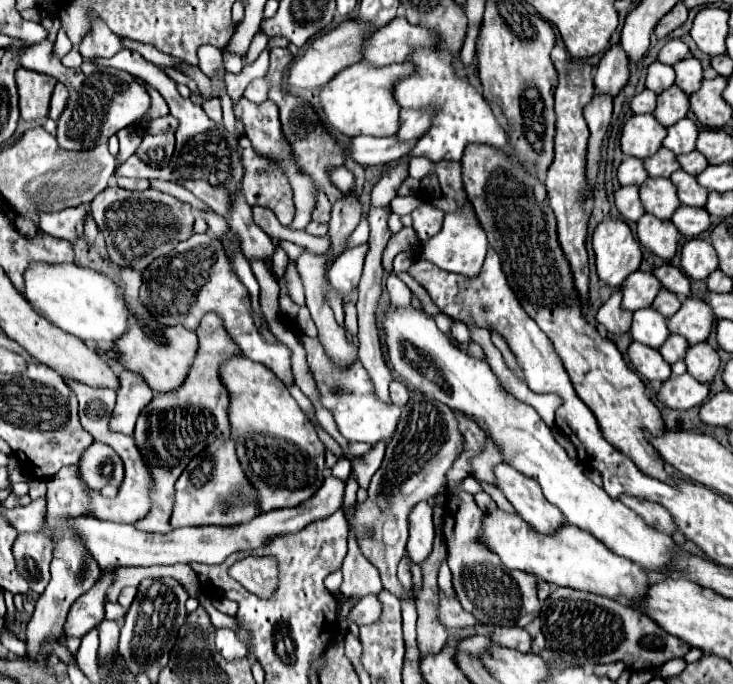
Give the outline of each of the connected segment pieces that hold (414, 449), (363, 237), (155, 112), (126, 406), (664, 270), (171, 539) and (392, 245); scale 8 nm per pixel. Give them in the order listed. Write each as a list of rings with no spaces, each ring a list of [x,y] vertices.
[[[416,393],[402,407],[400,423],[386,447],[382,467],[370,481],[368,499],[354,503],[354,515],[348,527],[354,531],[362,555],[378,569],[384,589],[398,599],[410,593],[396,577],[396,567],[408,541],[408,515],[416,503],[426,501],[446,487],[446,471],[458,457],[458,451],[462,451],[462,437],[458,435],[452,411],[436,399]]]
[[[366,217],[360,219],[360,225],[352,233],[352,237],[348,239],[348,249],[354,247],[354,245],[358,245],[358,243],[364,243],[364,241],[368,241],[368,221],[366,221]]]
[[[146,85],[146,91],[150,91],[152,105],[150,105],[150,109],[146,111],[146,115],[140,121],[150,121],[150,119],[156,119],[156,117],[168,115],[168,107],[166,107],[166,101],[162,99],[162,95],[154,87],[148,87],[148,85]]]
[[[124,369],[120,373],[120,383],[122,387],[118,389],[118,399],[116,407],[112,411],[110,419],[110,431],[132,435],[134,433],[134,423],[140,415],[140,411],[152,401],[152,389],[148,383],[142,379],[142,375]]]
[[[670,263],[656,267],[652,271],[652,275],[656,275],[656,279],[662,283],[664,289],[668,289],[668,291],[672,291],[676,295],[682,295],[682,297],[690,295],[690,281],[688,281],[688,277],[680,269],[672,267]]]
[[[334,475],[324,479],[324,485],[318,489],[318,493],[308,499],[306,503],[290,509],[276,509],[266,511],[258,517],[254,517],[248,523],[236,525],[234,529],[220,529],[220,527],[180,527],[174,533],[158,535],[158,533],[146,533],[138,531],[134,525],[126,523],[110,523],[94,517],[82,517],[82,519],[70,519],[70,529],[78,531],[82,539],[86,539],[86,547],[98,561],[98,565],[104,569],[108,565],[114,567],[150,567],[150,565],[174,565],[174,563],[208,563],[216,565],[222,563],[228,555],[242,549],[256,549],[266,543],[266,539],[280,535],[280,533],[294,533],[312,523],[314,519],[324,519],[326,515],[332,515],[338,511],[344,503],[344,489],[346,483]]]
[[[403,227],[392,235],[382,255],[382,266],[389,274],[393,271],[393,261],[402,251],[412,250],[420,245],[413,227]]]

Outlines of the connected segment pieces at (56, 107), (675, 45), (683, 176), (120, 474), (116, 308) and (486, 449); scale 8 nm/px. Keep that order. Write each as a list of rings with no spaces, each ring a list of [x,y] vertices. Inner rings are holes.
[[[56,85],[54,93],[52,93],[52,101],[50,101],[50,111],[48,117],[50,119],[58,119],[58,115],[62,113],[62,107],[66,107],[66,99],[68,99],[68,91],[64,85]]]
[[[670,39],[658,53],[658,61],[664,65],[674,65],[676,61],[688,57],[688,45],[680,39]]]
[[[678,169],[672,173],[670,181],[676,185],[678,199],[682,201],[682,205],[690,205],[690,207],[704,207],[706,205],[708,191],[698,185],[694,175],[688,175],[686,171]]]
[[[92,443],[80,457],[80,475],[84,483],[96,491],[104,485],[120,487],[124,479],[124,465],[112,447]]]
[[[34,263],[28,267],[24,295],[32,307],[56,327],[76,335],[82,341],[94,341],[98,345],[114,343],[128,331],[128,307],[122,289],[106,275],[92,269],[78,267],[74,263],[46,265]]]
[[[486,433],[486,445],[482,447],[482,451],[478,455],[474,455],[470,459],[470,465],[472,465],[472,473],[478,481],[484,481],[484,483],[490,483],[496,487],[496,479],[494,479],[494,467],[504,463],[502,459],[502,453],[498,449],[498,445],[492,441],[492,437]]]

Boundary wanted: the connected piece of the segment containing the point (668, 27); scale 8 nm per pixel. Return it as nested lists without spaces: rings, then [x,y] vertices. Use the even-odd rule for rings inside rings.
[[[678,3],[662,21],[658,21],[658,27],[654,29],[656,37],[664,39],[668,33],[672,33],[674,29],[678,29],[686,19],[688,19],[688,9],[682,3]]]

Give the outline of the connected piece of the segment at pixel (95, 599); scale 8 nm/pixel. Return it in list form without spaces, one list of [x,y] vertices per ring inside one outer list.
[[[114,575],[102,577],[94,589],[90,589],[82,599],[76,599],[74,607],[70,607],[70,615],[66,619],[64,631],[66,637],[82,637],[92,627],[104,621],[104,601],[106,601],[106,589],[110,587]]]

